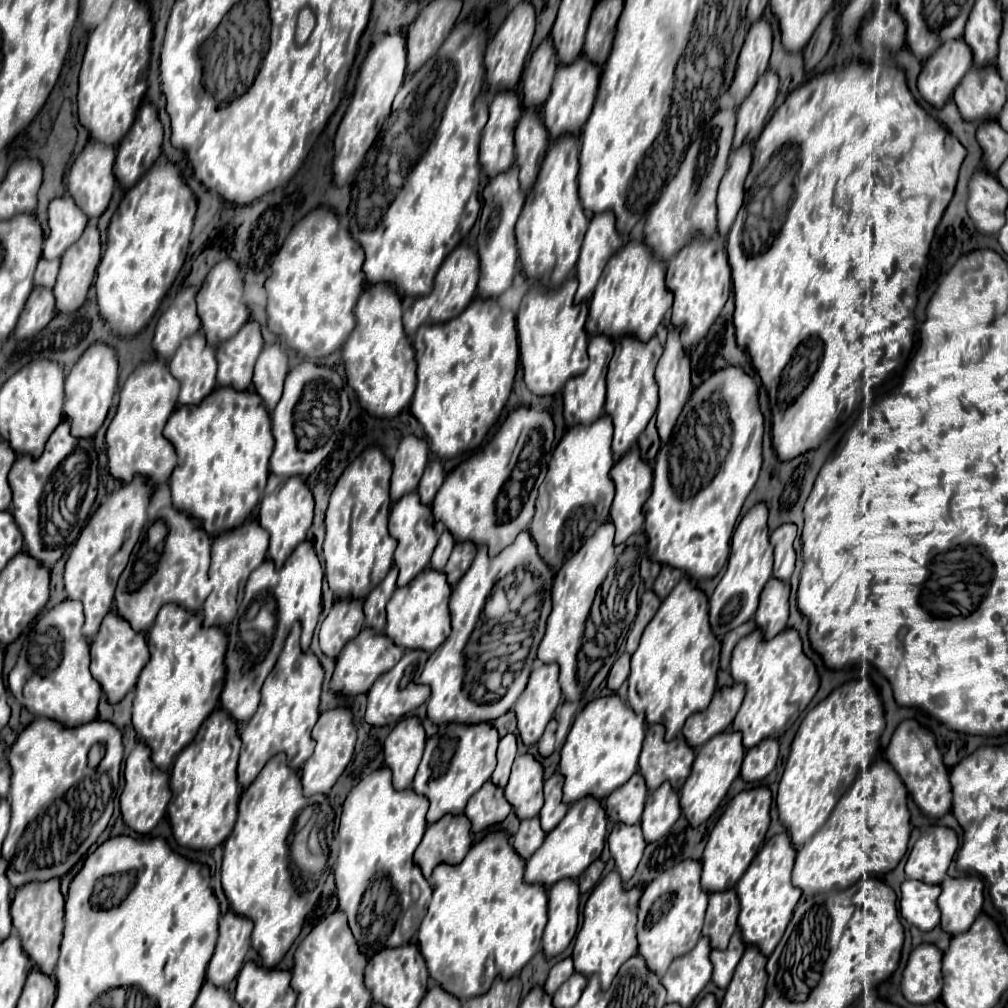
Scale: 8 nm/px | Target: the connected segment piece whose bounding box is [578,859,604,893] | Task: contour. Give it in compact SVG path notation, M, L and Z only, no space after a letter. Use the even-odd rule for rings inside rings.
M596 859L596 861L580 875L578 885L580 885L580 891L582 891L582 893L584 893L584 891L590 891L590 889L598 883L598 879L602 877L602 869L604 869L602 859Z

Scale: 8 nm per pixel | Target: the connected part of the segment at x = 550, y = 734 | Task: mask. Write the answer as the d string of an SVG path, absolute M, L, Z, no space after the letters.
M552 719L552 721L546 725L546 731L544 731L542 739L538 741L540 755L550 755L550 753L554 751L554 733L556 733L556 721Z

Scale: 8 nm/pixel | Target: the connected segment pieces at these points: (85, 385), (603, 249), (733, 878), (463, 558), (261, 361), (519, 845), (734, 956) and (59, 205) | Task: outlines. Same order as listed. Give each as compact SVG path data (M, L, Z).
M104 343L90 345L74 363L72 371L66 375L66 381L64 381L64 391L66 391L64 415L72 423L74 437L92 437L98 431L98 427L106 419L112 397L116 393L116 383L118 383L116 351Z
M608 211L602 215L594 215L588 223L588 231L584 235L582 251L576 263L576 279L578 279L578 299L588 299L594 293L594 287L604 271L604 265L610 255L614 255L622 247L620 235L616 231L616 219Z
M766 785L744 789L726 803L724 813L710 829L702 857L702 887L708 893L724 891L726 887L734 887L738 883L738 879L742 877L742 873L746 871L746 867L762 847L764 835L770 825L770 803L772 797Z
M458 541L454 545L452 555L444 567L444 573L446 573L450 585L456 585L456 581L466 573L474 555L476 555L476 545L472 541Z
M278 343L264 345L254 367L254 389L272 411L282 395L282 383L288 373L288 357Z
M538 817L524 819L524 821L520 821L520 829L518 829L518 833L512 837L514 849L520 853L520 857L528 859L528 857L542 845L544 835L546 835L546 833L542 831Z
M740 929L734 931L734 935L730 937L730 943L724 951L720 949L712 949L710 951L710 961L714 965L714 973L712 973L712 981L720 987L726 989L730 983L730 975L734 973L734 967L738 965L738 959L742 957L742 951L746 949Z
M70 195L56 197L50 201L48 207L48 225L50 225L50 235L44 241L44 253L46 259L62 257L66 247L82 235L82 227L86 227L88 217L76 207L74 199Z

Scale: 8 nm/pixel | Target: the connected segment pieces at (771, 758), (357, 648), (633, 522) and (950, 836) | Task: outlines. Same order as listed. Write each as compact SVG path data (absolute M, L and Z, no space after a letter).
M762 739L762 743L750 747L742 761L742 779L760 781L764 779L778 761L778 739Z
M364 627L354 639L350 639L350 643L346 643L346 647L340 651L338 659L336 659L336 669L332 675L332 689L344 695L358 695L358 693L366 693L374 679L382 673L386 673L390 667L394 667L394 663L398 663L398 659L404 655L404 649L398 647L388 635L380 635L370 627Z
M632 447L626 455L622 455L622 459L612 467L610 471L610 479L616 485L616 495L614 495L614 503L610 509L610 517L612 523L616 527L616 543L626 541L632 533L640 531L644 517L640 513L644 501L650 497L650 483L652 483L652 469L640 459L640 451L638 447Z
M944 825L926 827L908 855L906 877L922 879L926 883L942 883L956 849L958 835L954 829Z

